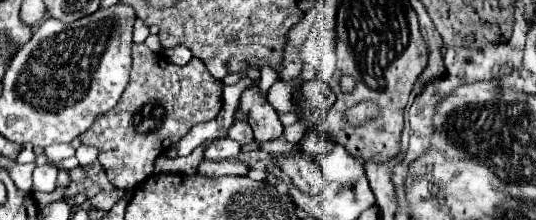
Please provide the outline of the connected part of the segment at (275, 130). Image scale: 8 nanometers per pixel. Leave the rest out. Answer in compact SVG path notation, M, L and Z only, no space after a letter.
M259 87L245 89L241 95L239 107L247 115L257 143L265 143L265 141L273 141L273 139L281 137L283 125L275 113L275 109L269 105L269 101L261 99Z

